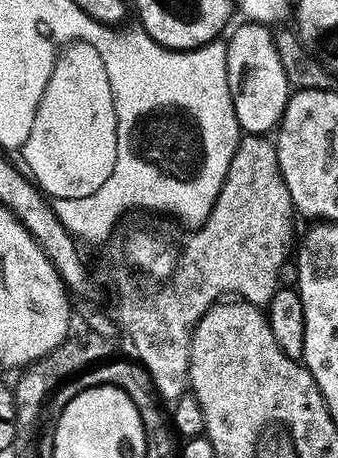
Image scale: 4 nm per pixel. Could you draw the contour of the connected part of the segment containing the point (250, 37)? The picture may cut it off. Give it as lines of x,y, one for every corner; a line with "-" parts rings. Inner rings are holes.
242,21
239,24
234,32
229,32
226,43
228,89
239,128
248,135
266,135
282,120
292,88
274,44
273,30
264,23

